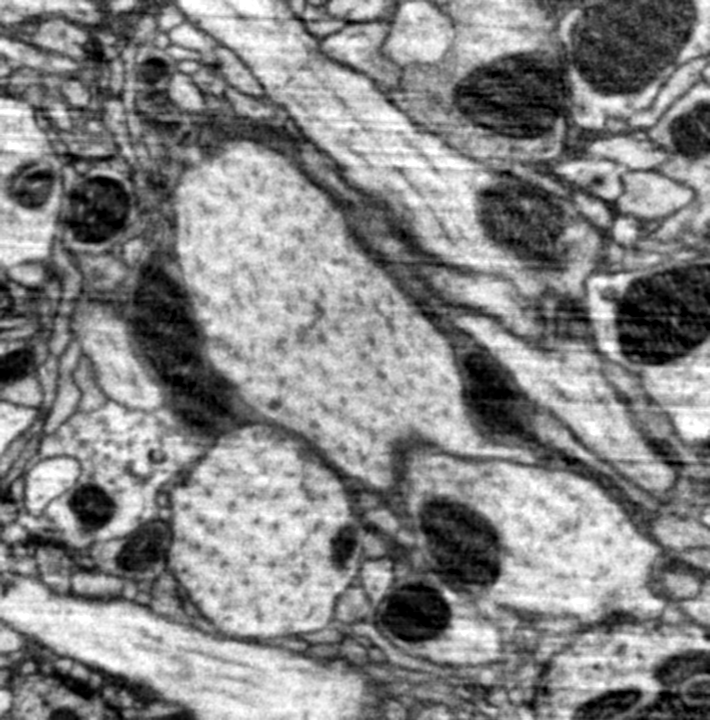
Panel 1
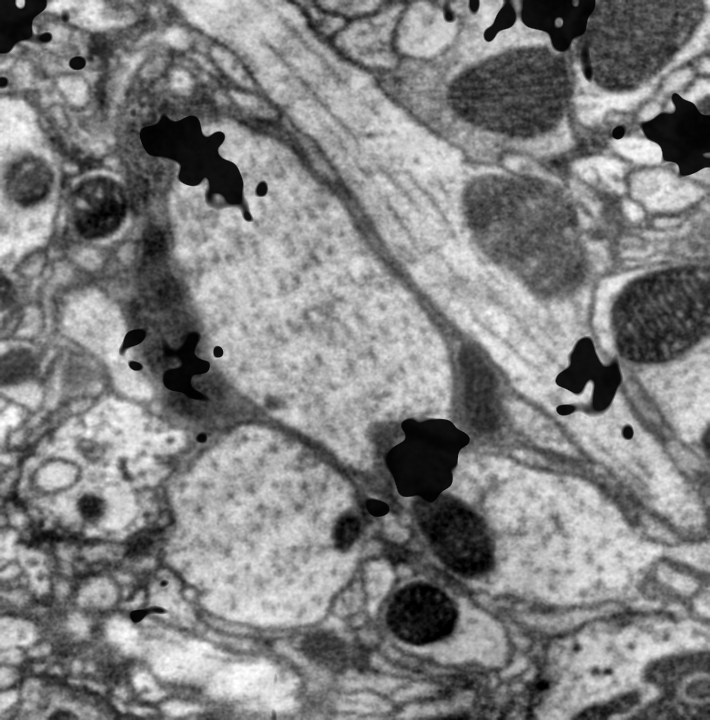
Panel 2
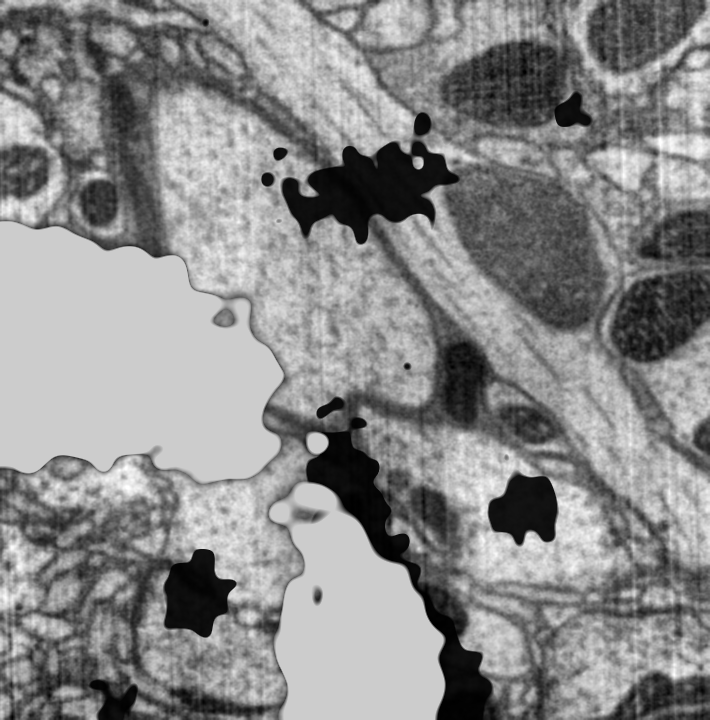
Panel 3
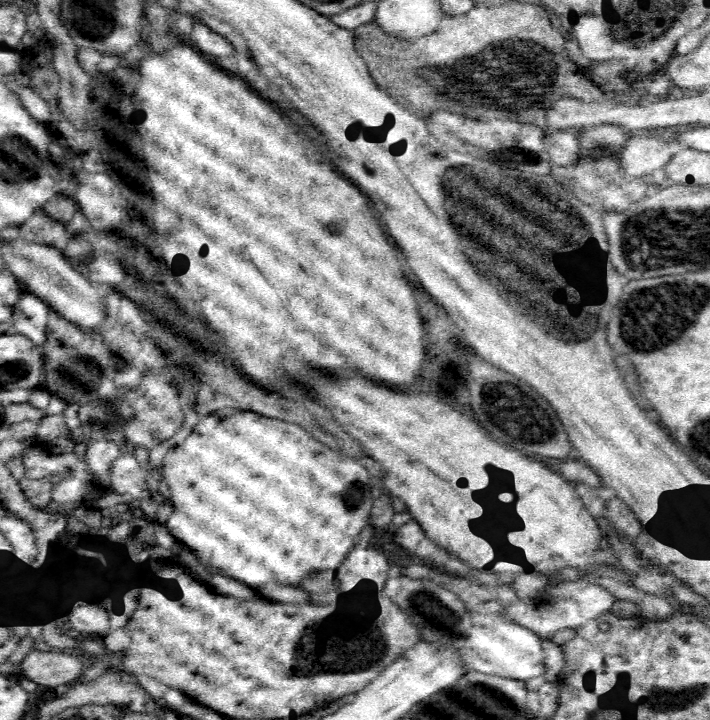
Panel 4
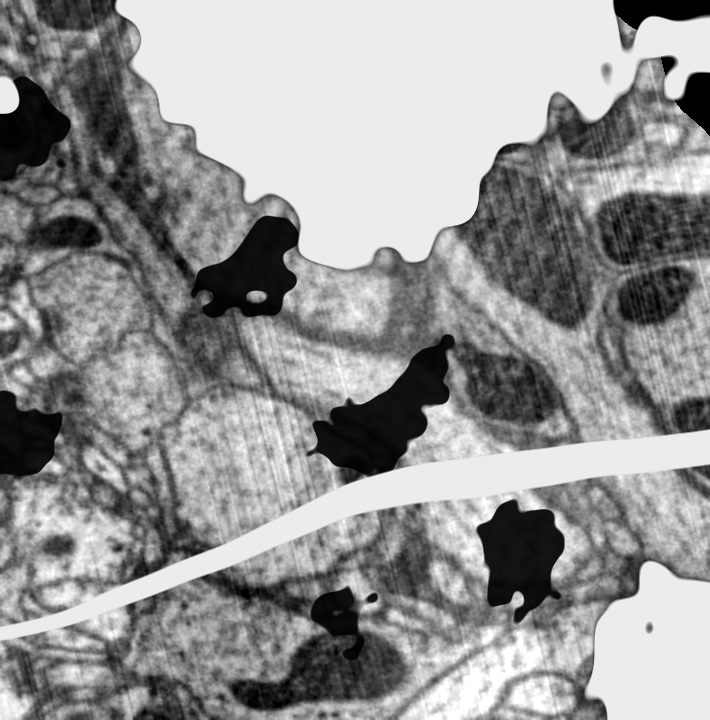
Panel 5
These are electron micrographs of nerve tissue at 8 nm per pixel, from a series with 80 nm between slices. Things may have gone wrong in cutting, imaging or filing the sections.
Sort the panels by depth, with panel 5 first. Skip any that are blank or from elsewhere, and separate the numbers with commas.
5, 4, 3, 2, 1

